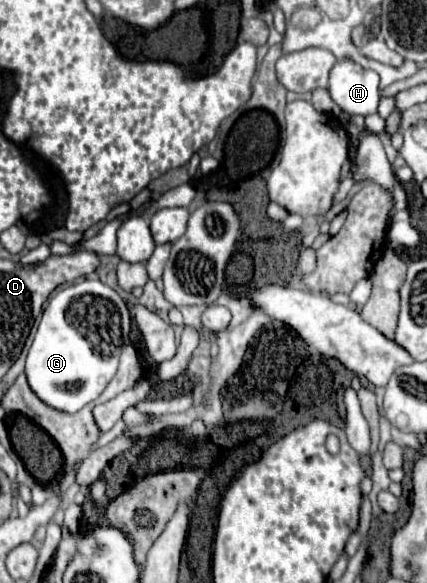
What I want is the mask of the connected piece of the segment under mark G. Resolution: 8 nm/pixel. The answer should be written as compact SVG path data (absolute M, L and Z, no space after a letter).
M83 280L57 292L43 310L25 362L25 376L35 396L65 414L75 414L85 404L97 400L117 372L125 344L121 330L123 314L129 316L125 300L99 280Z

